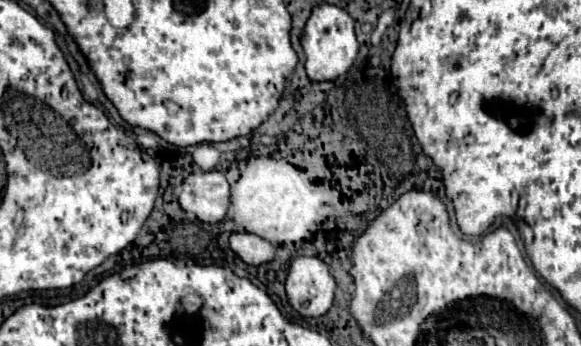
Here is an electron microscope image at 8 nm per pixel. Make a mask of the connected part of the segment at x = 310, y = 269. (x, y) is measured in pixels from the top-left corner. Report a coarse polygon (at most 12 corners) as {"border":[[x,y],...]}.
{"border":[[296,257],[284,287],[294,311],[320,317],[336,283],[320,259]]}

